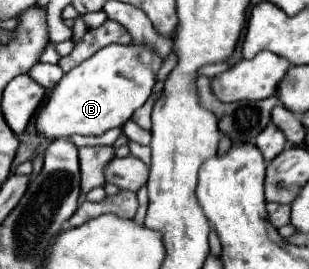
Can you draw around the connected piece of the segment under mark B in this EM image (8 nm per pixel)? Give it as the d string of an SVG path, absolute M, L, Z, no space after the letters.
M114 43L114 45L100 49L88 61L84 61L82 65L68 71L58 81L58 85L50 91L44 105L36 113L38 135L54 141L54 139L72 137L72 135L102 135L108 129L122 127L132 117L132 113L136 109L140 109L146 103L146 99L150 97L160 65L162 65L162 59L156 53L152 53L152 49L146 45L132 45L132 43L130 45L118 45L118 43Z

